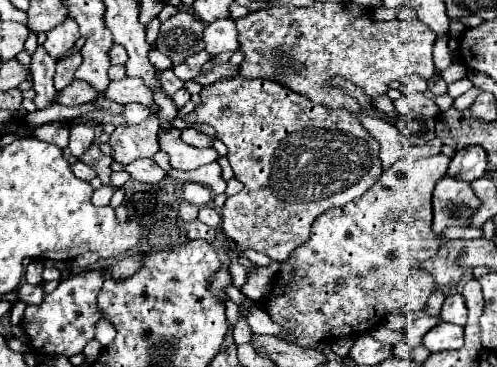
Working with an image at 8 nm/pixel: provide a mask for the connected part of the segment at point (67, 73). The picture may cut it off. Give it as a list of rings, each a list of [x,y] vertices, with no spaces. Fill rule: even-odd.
[[[78,52],[58,60],[58,64],[56,64],[56,74],[54,74],[54,86],[56,86],[56,90],[66,88],[66,86],[74,80],[74,75],[80,66],[80,62],[82,62],[82,56],[80,56]]]

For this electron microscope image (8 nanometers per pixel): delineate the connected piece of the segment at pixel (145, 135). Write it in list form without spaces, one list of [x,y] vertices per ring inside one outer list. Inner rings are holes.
[[[148,118],[142,124],[118,126],[110,136],[114,160],[124,166],[138,158],[152,158],[158,152],[158,118]]]

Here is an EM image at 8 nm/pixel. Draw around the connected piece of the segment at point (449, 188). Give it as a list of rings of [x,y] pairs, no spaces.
[[[442,176],[432,194],[434,222],[432,230],[440,234],[446,226],[470,226],[474,212],[480,208],[480,200],[468,182],[462,178]]]

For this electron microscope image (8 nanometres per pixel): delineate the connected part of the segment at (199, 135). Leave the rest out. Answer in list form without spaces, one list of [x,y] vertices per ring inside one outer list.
[[[192,126],[184,128],[184,130],[182,130],[182,134],[180,134],[180,138],[182,138],[186,144],[190,144],[190,146],[196,146],[196,148],[212,146],[212,140],[210,140],[210,138],[208,138],[204,132],[198,132],[198,130],[194,130]]]

